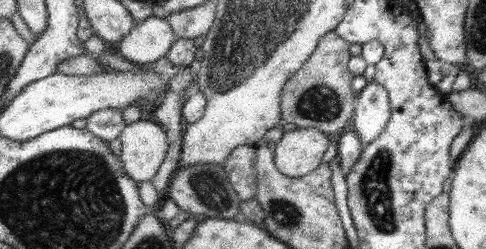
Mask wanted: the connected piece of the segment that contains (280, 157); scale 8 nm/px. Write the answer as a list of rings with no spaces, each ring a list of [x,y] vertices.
[[[313,128],[284,132],[273,153],[275,167],[280,173],[293,178],[314,171],[321,165],[332,137]]]

